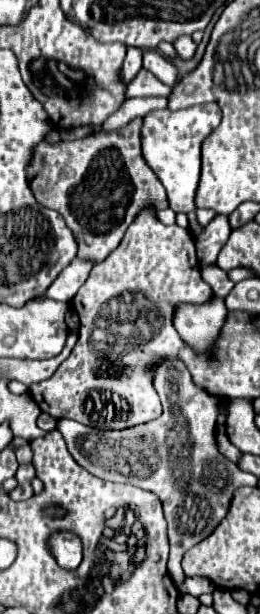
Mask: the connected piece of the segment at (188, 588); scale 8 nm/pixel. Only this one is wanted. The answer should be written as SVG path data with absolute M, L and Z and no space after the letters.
M187 577L185 583L181 585L181 593L189 593L193 597L199 597L203 593L213 593L213 591L215 591L215 585L203 577Z

